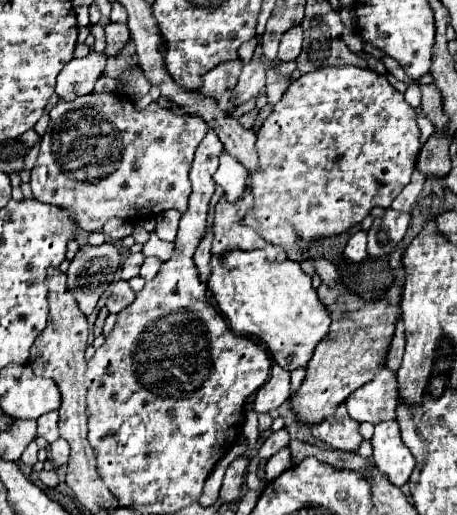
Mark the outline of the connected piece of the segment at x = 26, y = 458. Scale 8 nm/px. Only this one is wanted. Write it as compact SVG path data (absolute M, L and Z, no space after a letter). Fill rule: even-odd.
M31 441L31 445L27 445L27 449L25 449L25 451L23 451L23 455L21 455L21 461L23 461L25 465L33 467L33 465L37 463L37 451L39 451L37 443L35 443L35 441Z

